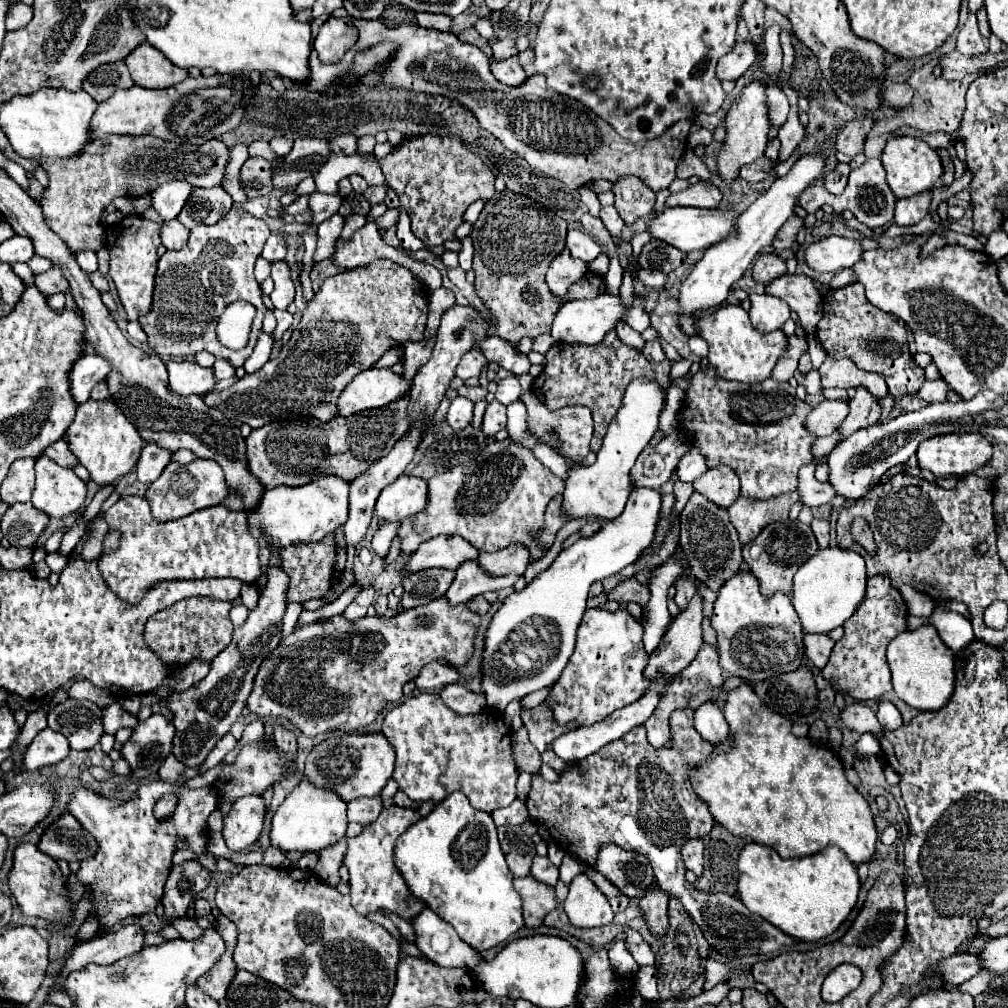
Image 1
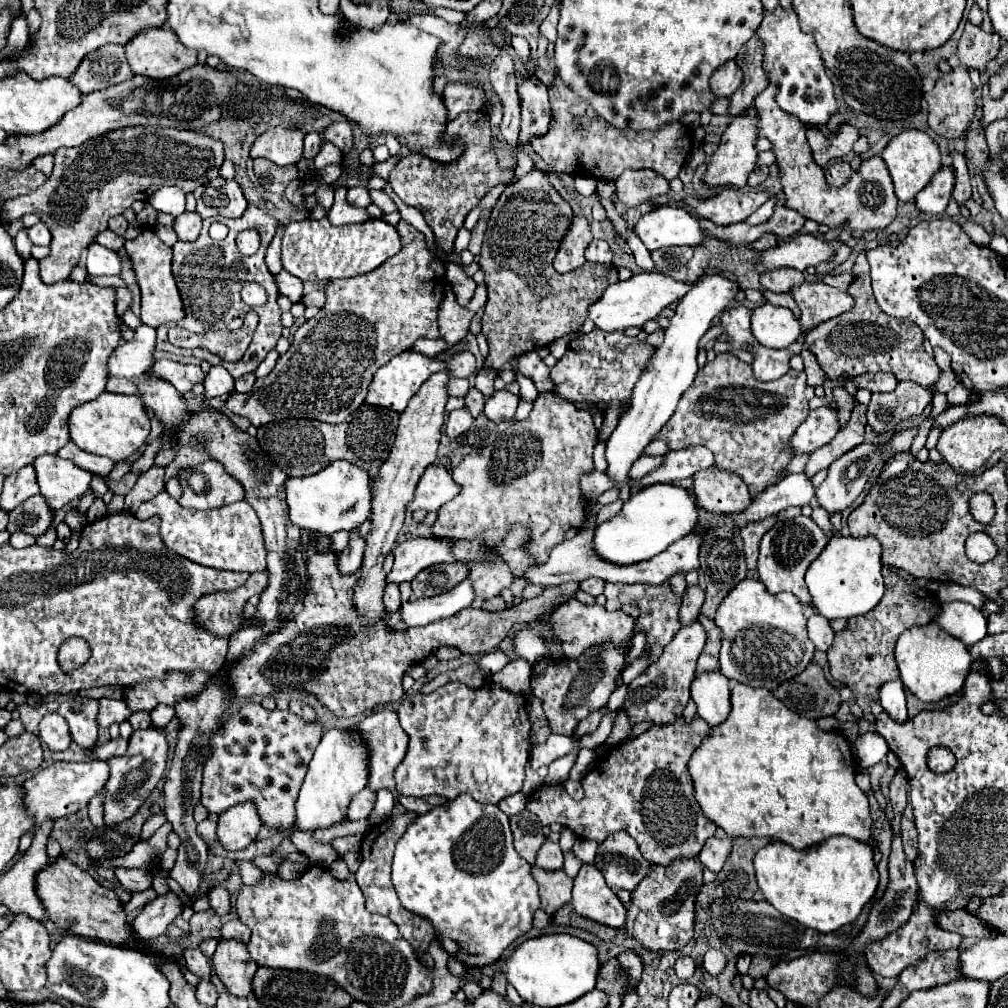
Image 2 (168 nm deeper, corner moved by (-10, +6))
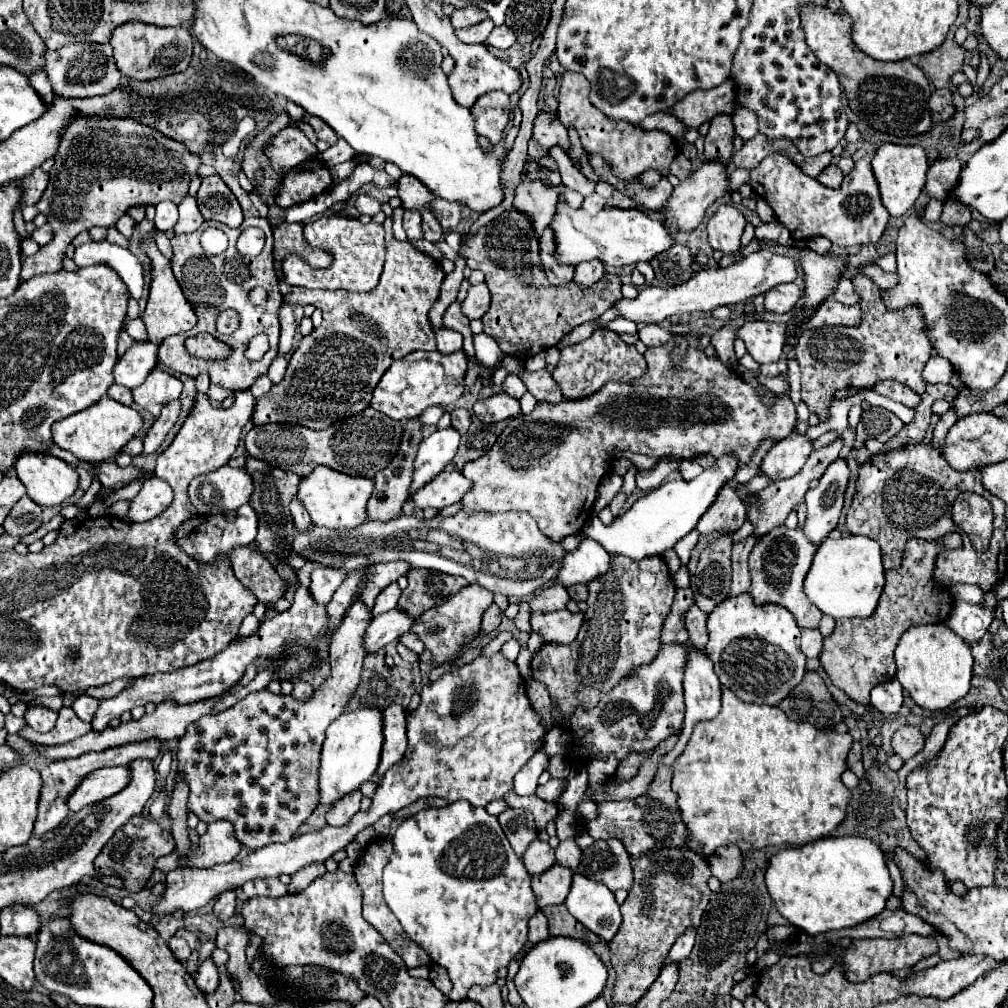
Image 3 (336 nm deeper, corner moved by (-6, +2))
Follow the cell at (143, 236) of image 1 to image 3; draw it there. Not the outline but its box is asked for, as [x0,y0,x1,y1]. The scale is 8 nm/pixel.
[142,240,198,344]

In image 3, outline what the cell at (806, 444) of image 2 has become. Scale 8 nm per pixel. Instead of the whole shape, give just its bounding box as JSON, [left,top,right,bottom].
[760,432,812,482]

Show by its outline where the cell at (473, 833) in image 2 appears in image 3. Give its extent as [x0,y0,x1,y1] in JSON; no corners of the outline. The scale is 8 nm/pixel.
[384,802,538,1000]

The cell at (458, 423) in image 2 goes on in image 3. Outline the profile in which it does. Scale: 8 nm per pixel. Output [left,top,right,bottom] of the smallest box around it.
[408,428,460,498]

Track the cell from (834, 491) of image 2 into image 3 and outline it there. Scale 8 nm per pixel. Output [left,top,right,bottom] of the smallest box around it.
[802,460,850,546]

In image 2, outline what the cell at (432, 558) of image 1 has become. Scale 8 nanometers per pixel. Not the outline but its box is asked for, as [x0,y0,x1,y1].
[388,536,457,582]

